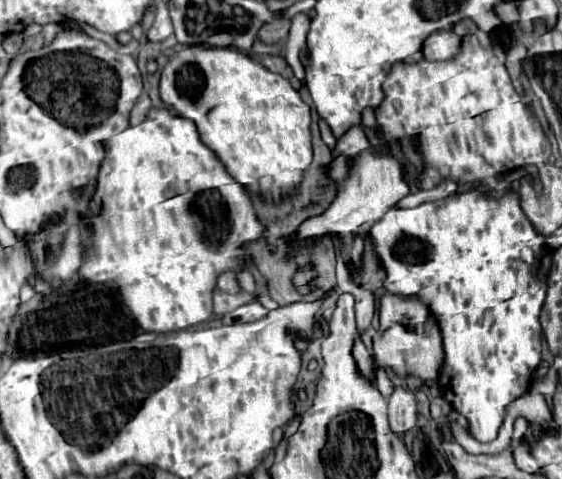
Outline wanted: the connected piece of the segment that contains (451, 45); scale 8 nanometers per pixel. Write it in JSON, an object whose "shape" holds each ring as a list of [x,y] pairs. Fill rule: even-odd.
{"shape":[[[452,30],[448,32],[434,32],[424,42],[424,58],[426,60],[450,60],[454,58],[462,48],[462,38],[456,36]]]}

